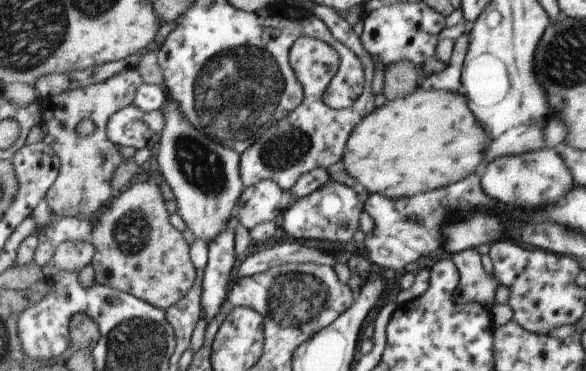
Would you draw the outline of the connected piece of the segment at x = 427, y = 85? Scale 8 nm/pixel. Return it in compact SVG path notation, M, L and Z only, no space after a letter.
M468 31L454 40L452 54L450 54L450 60L446 63L445 70L438 72L437 75L420 77L418 88L425 91L461 91L460 74L466 50L468 50Z

